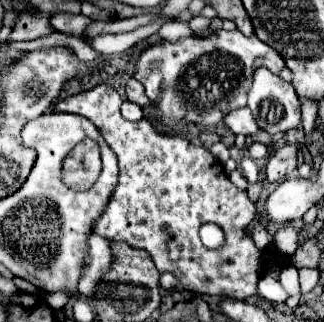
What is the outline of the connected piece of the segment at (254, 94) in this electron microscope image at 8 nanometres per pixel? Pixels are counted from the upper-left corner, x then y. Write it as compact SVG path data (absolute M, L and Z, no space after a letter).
M268 69L254 71L254 83L248 91L248 109L258 127L268 135L286 133L300 125L300 103L292 83Z

